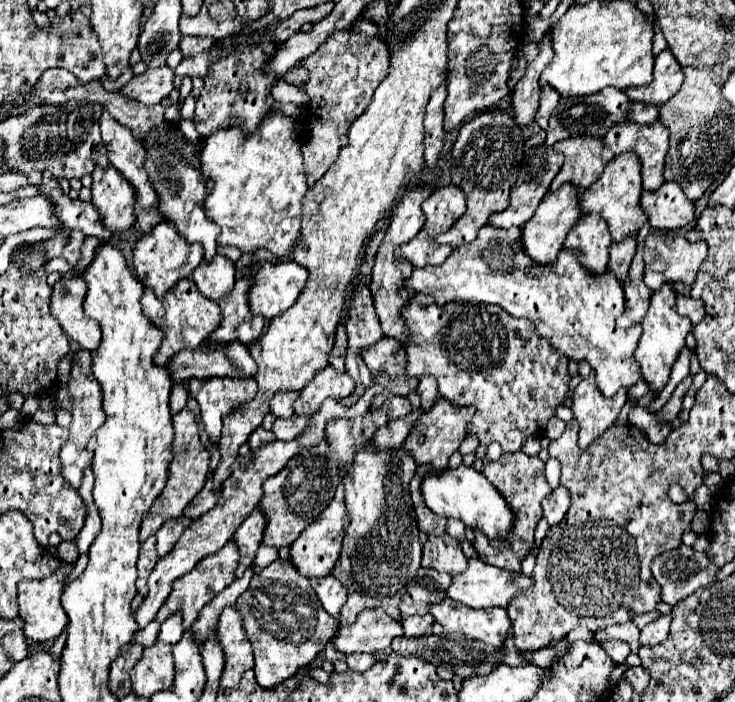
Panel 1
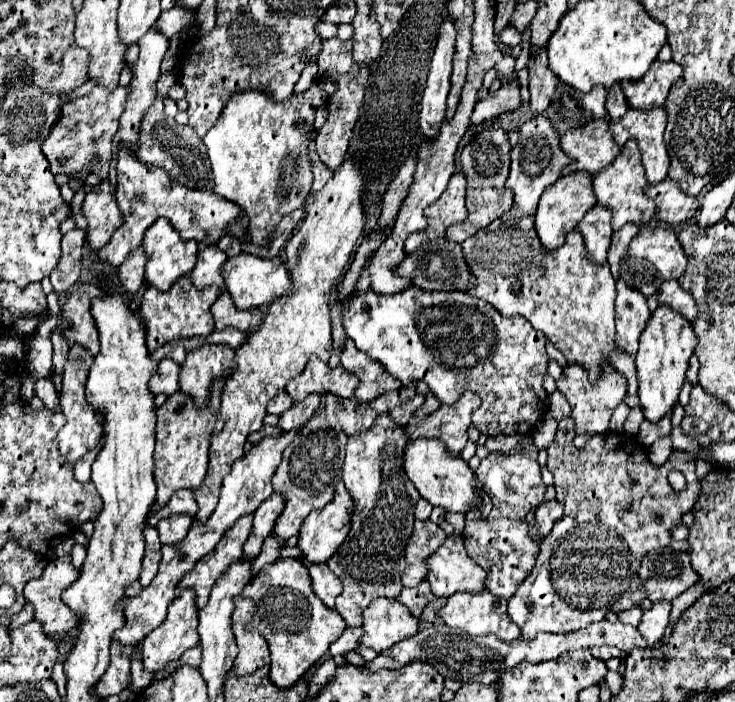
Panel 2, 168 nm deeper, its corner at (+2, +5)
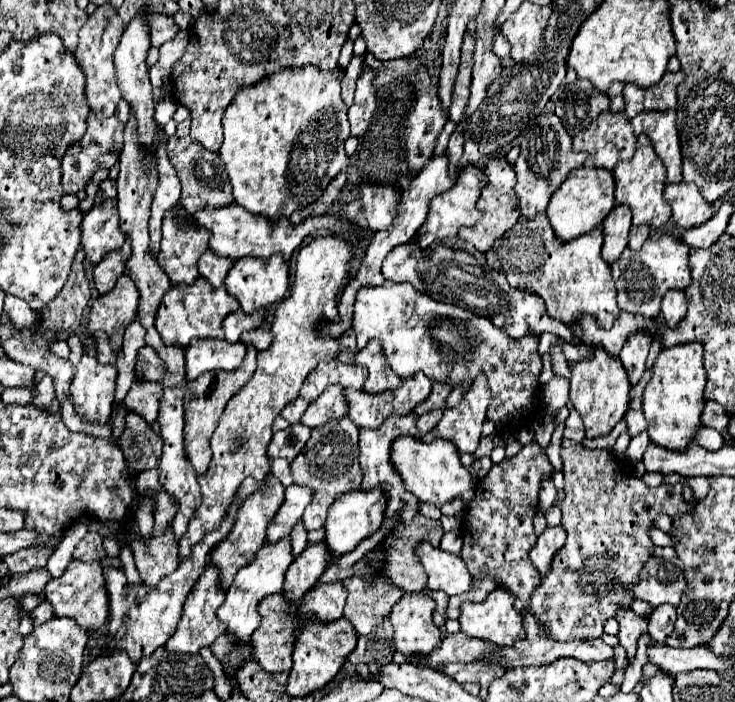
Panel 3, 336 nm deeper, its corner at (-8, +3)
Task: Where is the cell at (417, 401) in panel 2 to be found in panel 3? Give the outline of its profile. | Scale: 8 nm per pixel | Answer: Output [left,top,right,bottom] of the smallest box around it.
[415,382,453,416]

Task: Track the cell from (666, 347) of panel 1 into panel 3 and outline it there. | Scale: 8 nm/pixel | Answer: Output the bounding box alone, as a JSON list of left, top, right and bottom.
[643,344,707,452]

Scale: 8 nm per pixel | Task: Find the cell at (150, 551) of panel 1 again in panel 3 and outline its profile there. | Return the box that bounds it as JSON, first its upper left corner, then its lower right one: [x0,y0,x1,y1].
[131,528,179,586]

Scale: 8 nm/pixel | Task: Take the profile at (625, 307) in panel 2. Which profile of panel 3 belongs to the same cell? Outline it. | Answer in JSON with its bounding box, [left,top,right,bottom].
[619,334,651,386]

